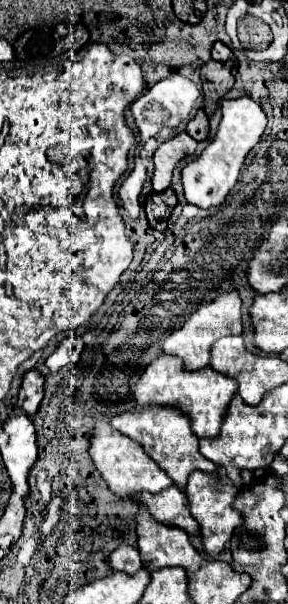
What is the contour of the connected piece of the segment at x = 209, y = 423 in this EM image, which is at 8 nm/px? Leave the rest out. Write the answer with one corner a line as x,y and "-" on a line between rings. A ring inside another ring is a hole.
161,355
145,367
141,379
137,381
137,385
133,389
133,401
137,405
163,403
163,405
173,405
177,409
183,409
183,413
191,415
197,437
215,439
221,433
221,425
227,415
227,407
235,393
237,393
237,381
231,379
229,375
219,373
209,365
203,369
197,369
197,371
187,371
179,357

